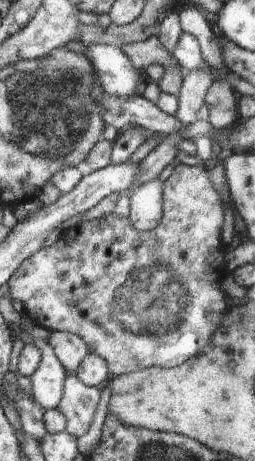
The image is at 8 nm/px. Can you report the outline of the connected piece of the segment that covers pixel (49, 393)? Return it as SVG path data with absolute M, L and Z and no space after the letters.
M21 332L26 340L30 339L40 349L41 361L34 374L32 381L33 400L43 410L56 409L62 398L62 386L66 378L64 367L52 350L52 345L45 339L34 340L27 332Z

